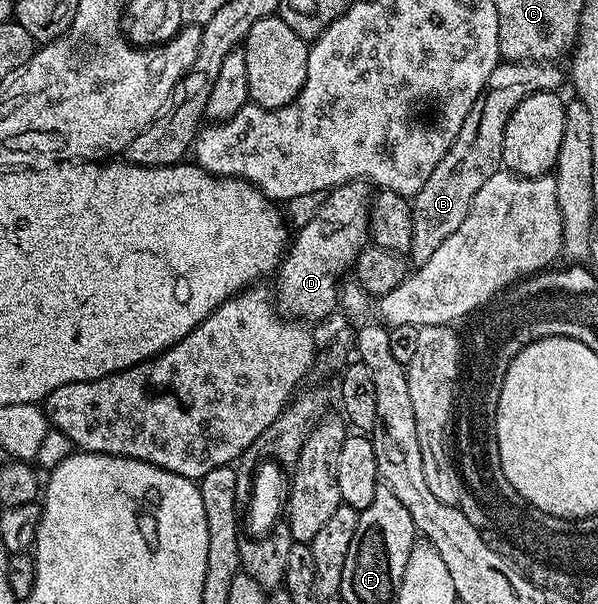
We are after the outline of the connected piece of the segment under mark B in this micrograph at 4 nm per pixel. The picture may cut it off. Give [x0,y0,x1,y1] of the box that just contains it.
[410,60,565,266]

